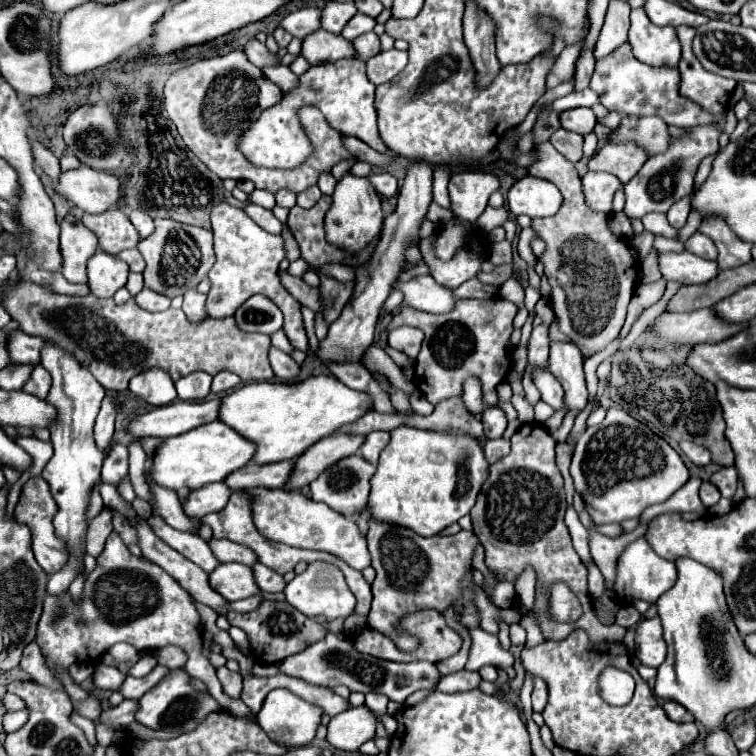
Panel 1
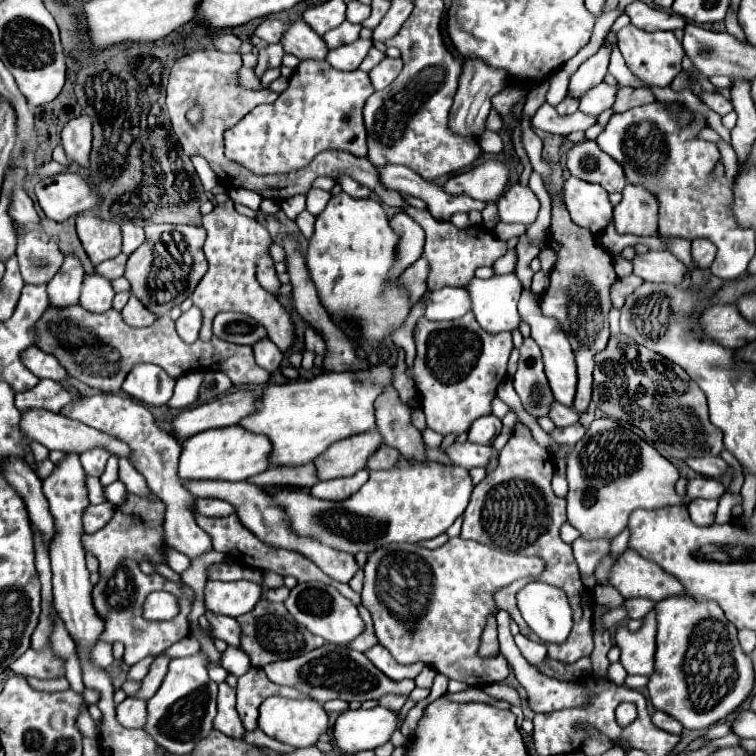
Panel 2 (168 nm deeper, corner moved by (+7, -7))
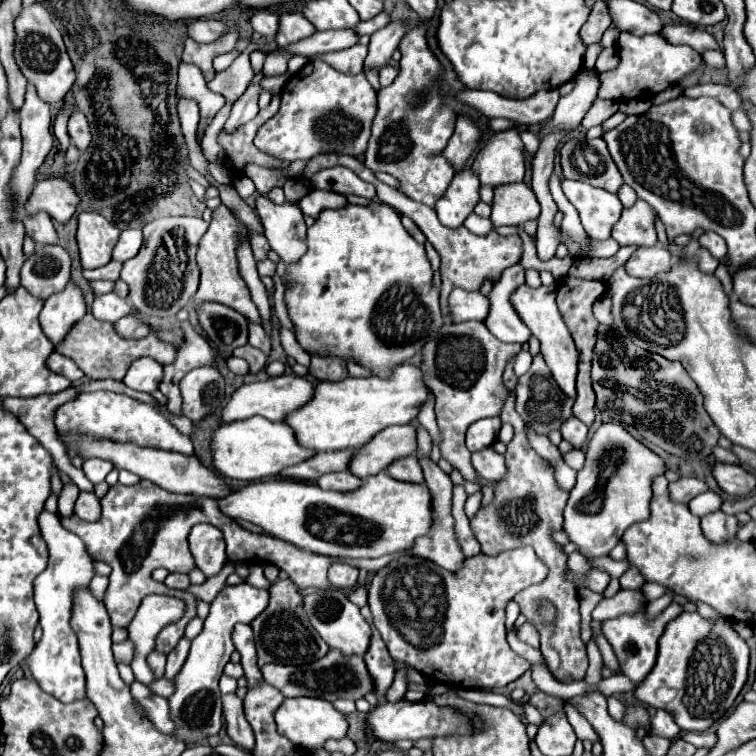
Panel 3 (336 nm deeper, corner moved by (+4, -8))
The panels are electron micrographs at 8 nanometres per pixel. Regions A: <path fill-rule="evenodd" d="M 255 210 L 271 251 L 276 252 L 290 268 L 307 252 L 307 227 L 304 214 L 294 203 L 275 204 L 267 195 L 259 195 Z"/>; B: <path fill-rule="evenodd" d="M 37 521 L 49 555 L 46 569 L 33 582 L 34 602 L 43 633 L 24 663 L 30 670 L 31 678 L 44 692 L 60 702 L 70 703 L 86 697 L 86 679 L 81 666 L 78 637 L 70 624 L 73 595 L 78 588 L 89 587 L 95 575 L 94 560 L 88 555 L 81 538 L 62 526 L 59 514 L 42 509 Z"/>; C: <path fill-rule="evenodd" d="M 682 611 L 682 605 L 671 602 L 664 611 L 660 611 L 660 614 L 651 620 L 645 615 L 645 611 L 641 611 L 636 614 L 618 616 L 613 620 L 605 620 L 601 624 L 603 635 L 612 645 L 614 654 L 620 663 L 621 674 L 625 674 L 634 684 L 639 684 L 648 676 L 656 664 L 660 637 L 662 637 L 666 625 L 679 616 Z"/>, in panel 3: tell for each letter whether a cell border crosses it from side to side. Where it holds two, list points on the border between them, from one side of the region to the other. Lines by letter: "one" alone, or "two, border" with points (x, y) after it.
A: one
B: one
C: one

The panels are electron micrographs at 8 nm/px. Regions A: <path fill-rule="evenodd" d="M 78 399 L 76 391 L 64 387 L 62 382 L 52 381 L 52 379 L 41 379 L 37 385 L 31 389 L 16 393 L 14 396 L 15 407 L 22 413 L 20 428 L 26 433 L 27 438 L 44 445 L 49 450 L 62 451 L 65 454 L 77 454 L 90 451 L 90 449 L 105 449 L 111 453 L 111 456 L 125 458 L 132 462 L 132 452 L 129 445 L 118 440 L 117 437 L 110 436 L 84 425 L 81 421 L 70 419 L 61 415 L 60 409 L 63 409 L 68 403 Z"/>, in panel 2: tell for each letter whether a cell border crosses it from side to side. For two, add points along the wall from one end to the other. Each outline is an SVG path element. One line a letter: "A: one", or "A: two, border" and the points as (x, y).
A: two, border (59, 412), (31, 409), (26, 410), (22, 414)

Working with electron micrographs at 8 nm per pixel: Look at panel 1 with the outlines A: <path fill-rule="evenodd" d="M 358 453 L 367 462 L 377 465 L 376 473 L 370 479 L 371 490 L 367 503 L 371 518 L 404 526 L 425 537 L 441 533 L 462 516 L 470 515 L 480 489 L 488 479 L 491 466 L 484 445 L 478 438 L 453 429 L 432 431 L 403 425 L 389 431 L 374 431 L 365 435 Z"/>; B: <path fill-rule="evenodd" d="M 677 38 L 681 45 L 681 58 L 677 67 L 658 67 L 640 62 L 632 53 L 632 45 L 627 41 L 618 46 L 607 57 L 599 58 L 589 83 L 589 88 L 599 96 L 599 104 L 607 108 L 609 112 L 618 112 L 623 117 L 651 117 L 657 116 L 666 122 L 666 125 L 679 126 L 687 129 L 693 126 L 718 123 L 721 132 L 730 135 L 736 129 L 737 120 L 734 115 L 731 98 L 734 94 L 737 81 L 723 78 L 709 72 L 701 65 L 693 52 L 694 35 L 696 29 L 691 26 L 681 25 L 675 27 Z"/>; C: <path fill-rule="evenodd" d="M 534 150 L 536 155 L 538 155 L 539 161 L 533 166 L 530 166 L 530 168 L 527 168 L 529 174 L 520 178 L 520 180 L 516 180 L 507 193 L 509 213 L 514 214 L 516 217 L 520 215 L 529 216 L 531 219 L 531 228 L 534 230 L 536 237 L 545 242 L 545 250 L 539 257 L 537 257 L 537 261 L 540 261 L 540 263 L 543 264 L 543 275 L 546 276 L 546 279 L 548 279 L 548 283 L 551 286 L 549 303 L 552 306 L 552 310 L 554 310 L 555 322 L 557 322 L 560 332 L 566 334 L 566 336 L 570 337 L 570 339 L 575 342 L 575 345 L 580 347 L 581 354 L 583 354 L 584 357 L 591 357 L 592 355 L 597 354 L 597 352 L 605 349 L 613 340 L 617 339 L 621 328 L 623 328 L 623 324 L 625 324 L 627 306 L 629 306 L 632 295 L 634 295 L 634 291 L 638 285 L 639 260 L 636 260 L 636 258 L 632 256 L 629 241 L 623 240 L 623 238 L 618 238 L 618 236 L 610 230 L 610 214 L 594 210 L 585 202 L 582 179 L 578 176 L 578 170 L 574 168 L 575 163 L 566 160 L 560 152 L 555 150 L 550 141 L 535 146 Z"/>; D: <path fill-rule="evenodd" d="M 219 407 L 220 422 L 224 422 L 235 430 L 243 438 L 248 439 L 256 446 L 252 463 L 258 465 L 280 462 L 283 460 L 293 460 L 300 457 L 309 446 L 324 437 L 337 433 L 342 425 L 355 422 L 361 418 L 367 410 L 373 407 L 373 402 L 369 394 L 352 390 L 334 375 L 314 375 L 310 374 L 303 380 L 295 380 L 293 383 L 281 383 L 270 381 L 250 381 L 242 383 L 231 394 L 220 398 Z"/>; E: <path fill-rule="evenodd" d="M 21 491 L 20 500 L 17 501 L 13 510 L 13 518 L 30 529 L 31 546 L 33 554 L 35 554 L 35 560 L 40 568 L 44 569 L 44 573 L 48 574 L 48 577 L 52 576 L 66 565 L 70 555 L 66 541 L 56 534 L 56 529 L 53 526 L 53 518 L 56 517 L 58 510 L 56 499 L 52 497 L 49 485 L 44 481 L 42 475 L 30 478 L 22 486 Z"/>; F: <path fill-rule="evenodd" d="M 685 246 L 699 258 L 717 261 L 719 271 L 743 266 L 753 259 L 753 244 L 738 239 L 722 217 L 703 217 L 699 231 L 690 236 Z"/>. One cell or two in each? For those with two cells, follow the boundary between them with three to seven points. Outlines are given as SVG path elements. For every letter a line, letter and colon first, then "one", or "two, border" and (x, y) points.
A: two, border (389, 431), (389, 440), (381, 450), (377, 464)
B: two, border (677, 67), (680, 75), (679, 91), (685, 97), (715, 116), (731, 108)
C: two, border (529, 173), (551, 181), (562, 196), (562, 204), (553, 215), (531, 219)
D: one
E: one
F: two, border (699, 232), (705, 233), (712, 240), (716, 247), (717, 260)

